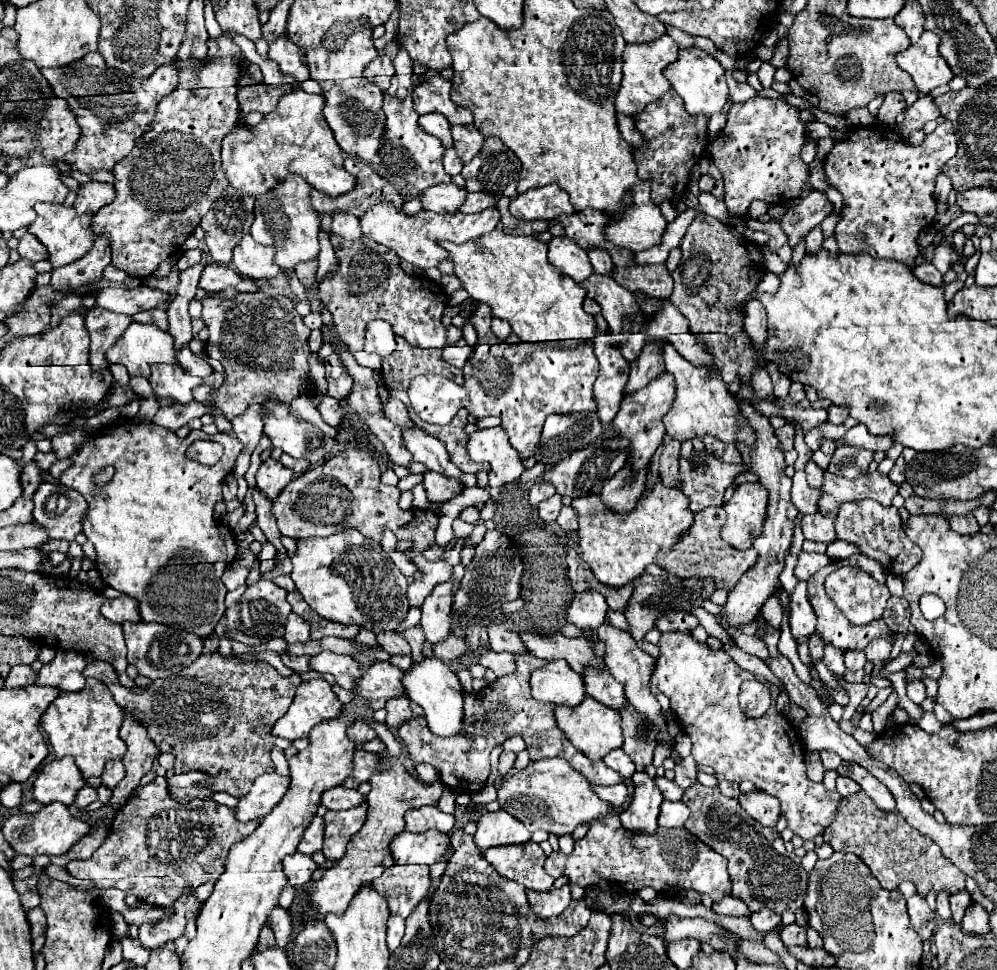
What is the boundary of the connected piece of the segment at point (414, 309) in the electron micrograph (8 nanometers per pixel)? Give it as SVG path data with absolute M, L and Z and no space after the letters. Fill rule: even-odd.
M332 234L330 240L334 244L336 256L340 260L340 270L320 282L320 300L334 314L336 332L338 332L340 340L352 352L364 348L364 330L366 330L366 324L370 320L376 320L376 318L388 321L394 333L404 338L412 346L442 348L446 344L446 328L442 326L442 310L444 310L444 306L448 302L448 296L446 296L446 292L442 290L442 286L438 282L430 280L428 276L408 276L400 268L398 256L382 256L380 250L386 250L386 248L380 246L380 244L374 244L374 252L370 248L370 252L366 256L350 256L350 242L348 240L344 240L340 236L334 236L334 234Z

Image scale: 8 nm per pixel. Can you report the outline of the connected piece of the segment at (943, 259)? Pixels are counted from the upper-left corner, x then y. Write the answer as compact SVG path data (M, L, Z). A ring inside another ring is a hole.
M947 242L941 243L934 251L931 263L944 275L951 267L952 248Z

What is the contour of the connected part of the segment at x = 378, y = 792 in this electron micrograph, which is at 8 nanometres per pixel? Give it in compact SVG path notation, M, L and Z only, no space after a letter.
M392 760L390 770L372 776L370 784L372 784L372 790L366 796L368 818L366 818L364 826L348 842L344 858L334 868L326 870L324 876L320 880L316 880L310 890L310 902L316 908L318 916L324 916L328 912L342 914L348 908L352 896L356 896L356 892L360 892L360 888L364 888L366 882L374 880L374 866L384 866L384 868L392 866L394 860L392 860L392 852L390 852L390 842L400 832L406 830L404 814L412 808L420 808L426 802L438 802L442 796L442 790L444 790L444 784L440 784L440 782L422 786L414 776L410 776L404 770L404 766L398 760Z

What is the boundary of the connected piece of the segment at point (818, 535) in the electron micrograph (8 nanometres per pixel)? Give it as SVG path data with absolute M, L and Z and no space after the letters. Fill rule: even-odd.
M806 514L802 518L802 532L804 538L814 540L814 542L824 542L830 544L836 540L836 530L834 530L834 520L832 516L822 516L818 514Z

